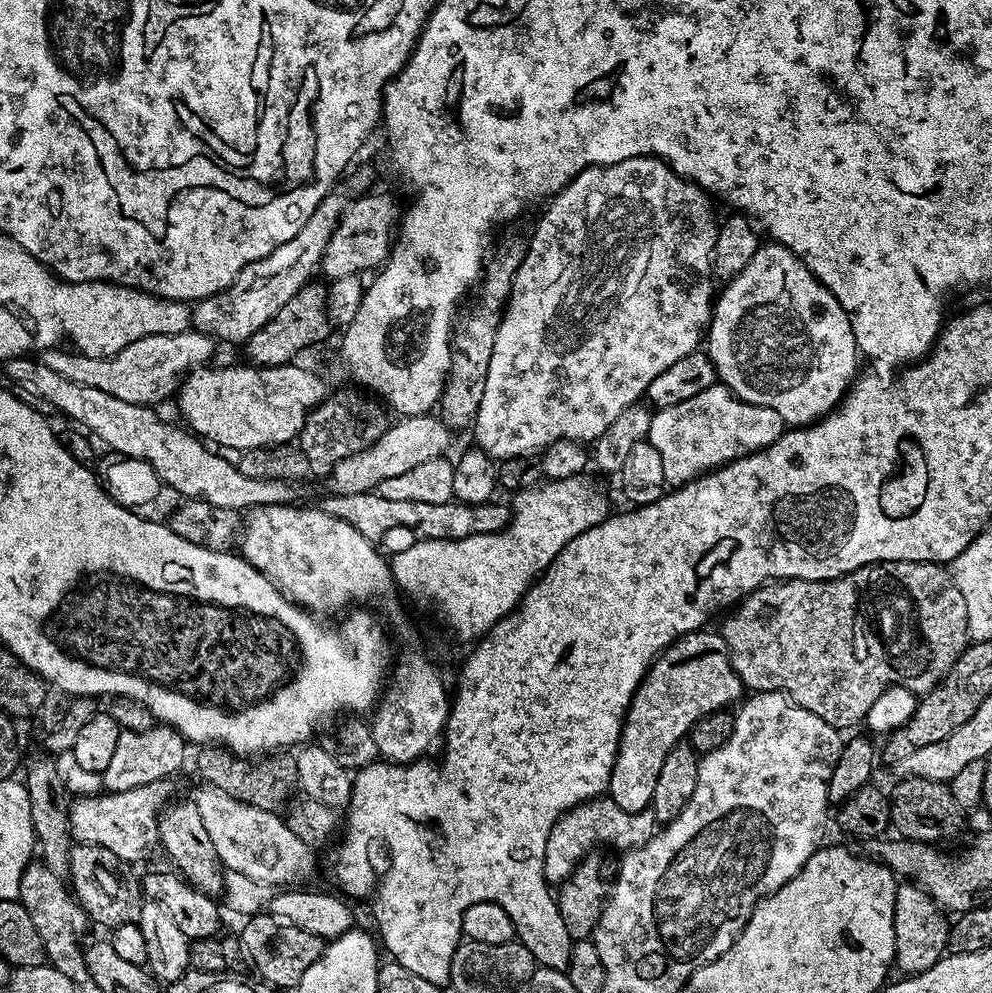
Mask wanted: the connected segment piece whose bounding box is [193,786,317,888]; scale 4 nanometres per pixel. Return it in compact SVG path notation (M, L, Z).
M206 786L202 789L195 793L193 800L205 823L206 834L214 845L215 854L227 871L240 872L252 880L277 888L298 886L301 885L298 883L306 882L313 876L317 855L286 826L279 813L256 808L218 788Z

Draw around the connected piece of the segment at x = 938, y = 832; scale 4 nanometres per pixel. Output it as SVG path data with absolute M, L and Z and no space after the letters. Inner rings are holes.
M921 776L899 779L889 793L891 802L891 827L899 837L914 841L939 843L940 838L956 838L966 828L966 812L958 806L951 787L945 782Z

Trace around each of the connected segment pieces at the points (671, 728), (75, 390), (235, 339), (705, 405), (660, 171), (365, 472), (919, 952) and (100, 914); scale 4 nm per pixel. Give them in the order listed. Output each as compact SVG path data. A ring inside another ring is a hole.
M708 631L688 632L668 645L653 660L648 671L644 673L644 679L636 687L636 693L632 695L628 715L624 717L624 725L620 731L620 745L608 783L610 799L624 812L641 812L643 808L651 805L654 786L658 786L658 774L662 771L662 761L666 759L666 754L670 754L673 746L687 737L698 718L727 709L732 706L728 704L735 705L741 699L742 685L732 660L728 657L728 647L723 635L719 631Z
M15 356L3 361L2 368L10 379L24 384L29 397L46 398L53 409L65 412L76 423L73 425L87 430L97 441L100 439L102 443L109 444L106 446L111 451L120 453L121 457L132 457L152 464L161 481L167 487L169 484L174 491L181 492L181 497L205 500L214 506L237 510L271 504L296 504L299 501L300 492L296 489L299 487L295 483L286 480L246 478L246 474L239 472L231 459L228 461L226 457L219 456L224 454L213 450L191 431L167 424L156 413L159 411L151 407L134 402L122 402L122 398L114 398L114 394L94 390L94 386L78 386L78 382L70 382L70 378L62 378L62 374L50 370L50 366L46 366L39 358Z
M336 190L330 192L318 204L318 209L310 214L310 222L306 222L306 226L302 226L302 230L298 230L290 242L266 254L266 258L250 262L250 266L242 269L240 277L229 288L195 301L191 327L213 341L225 340L228 344L240 346L257 334L262 326L266 326L278 314L278 310L317 275L327 244L348 205L347 199L340 198L338 193Z
M717 382L702 390L702 394L678 402L678 406L653 411L647 441L662 458L665 485L679 486L714 468L721 468L731 460L770 446L785 431L783 418L770 410L770 406L742 402L729 388Z
M635 156L617 164L601 164L582 170L547 201L548 209L541 214L532 232L532 241L527 241L524 260L512 279L512 292L494 338L494 350L486 370L486 390L482 390L482 402L474 421L475 443L480 451L497 462L503 462L515 456L539 453L559 439L593 442L618 414L647 393L650 382L654 382L662 370L674 366L678 358L686 358L686 354L701 347L714 307L712 256L715 254L718 218L716 220L716 212L712 209L712 200L709 193L699 188L693 180L681 176L667 160L659 156Z
M437 415L403 417L398 420L398 423L395 421L389 425L378 441L372 443L366 450L336 463L326 482L327 491L335 496L373 491L386 478L406 474L423 462L441 459L450 446L450 435L452 435L451 429Z
M915 882L897 883L894 898L894 962L897 969L902 970L901 973L916 975L936 965L948 948L949 927L949 917L930 893Z
M73 843L70 850L67 879L80 907L93 925L101 924L111 930L123 924L135 924L142 914L145 895L141 881L132 873L133 865L118 858L114 850L106 850L101 844Z

